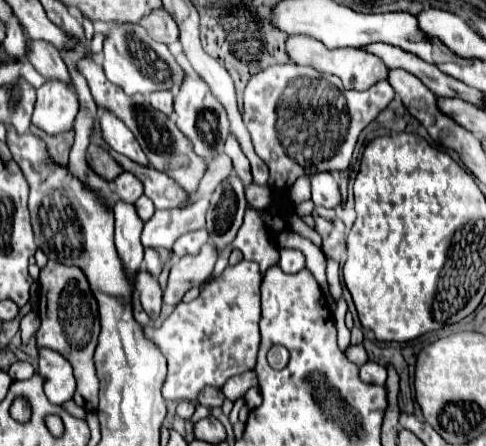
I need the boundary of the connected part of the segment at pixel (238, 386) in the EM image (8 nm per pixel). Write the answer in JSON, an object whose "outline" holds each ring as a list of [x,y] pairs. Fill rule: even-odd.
{"outline":[[[247,371],[247,373],[243,373],[243,375],[231,377],[231,381],[227,381],[221,391],[223,391],[223,395],[229,397],[231,401],[237,401],[237,399],[243,397],[243,393],[245,393],[249,387],[253,387],[253,385],[257,385],[257,375],[255,375],[255,371]]]}

